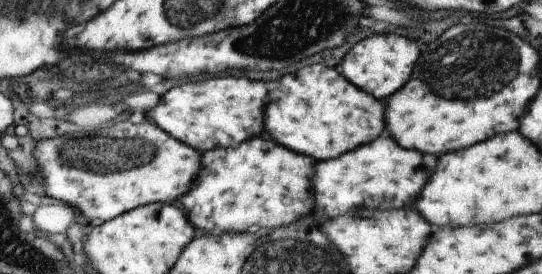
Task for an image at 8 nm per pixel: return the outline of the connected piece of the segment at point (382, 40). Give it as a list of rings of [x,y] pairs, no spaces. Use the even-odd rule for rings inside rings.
[[[374,34],[358,42],[342,61],[342,74],[360,90],[376,96],[378,100],[388,98],[400,90],[412,74],[412,68],[420,56],[420,50],[414,40],[394,34]]]

